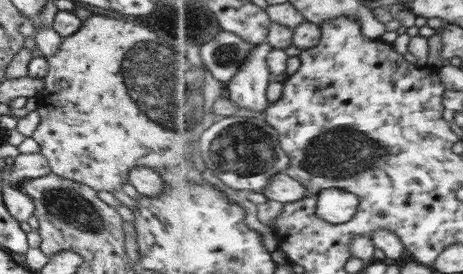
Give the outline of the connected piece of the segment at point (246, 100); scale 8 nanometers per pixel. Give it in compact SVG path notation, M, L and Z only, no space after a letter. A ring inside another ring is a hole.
M268 42L257 44L244 66L229 82L228 98L238 107L264 114L271 104L267 91L272 82L272 72L267 57L274 49Z

